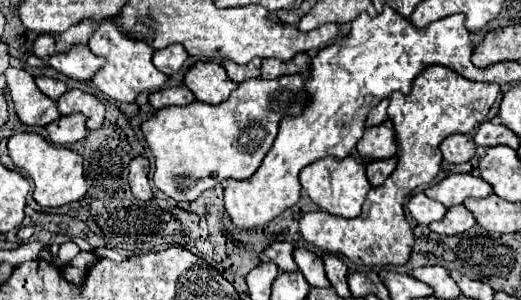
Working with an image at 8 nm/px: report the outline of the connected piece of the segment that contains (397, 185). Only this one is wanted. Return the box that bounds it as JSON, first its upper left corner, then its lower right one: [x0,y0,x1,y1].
[299,66,499,266]

